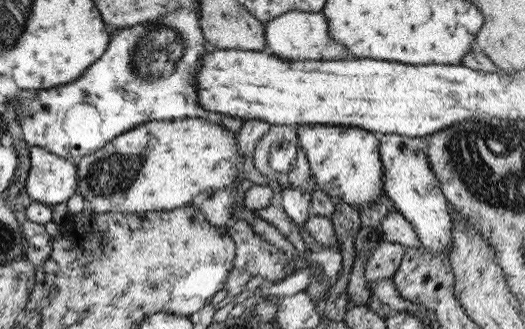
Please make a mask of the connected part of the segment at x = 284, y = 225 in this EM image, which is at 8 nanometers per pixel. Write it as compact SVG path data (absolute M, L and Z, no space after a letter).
M280 189L274 190L271 204L269 204L267 208L257 209L256 216L258 219L277 228L278 231L292 244L299 255L301 253L309 253L309 250L304 246L304 242L299 235L297 226L286 216L280 202L281 191Z

